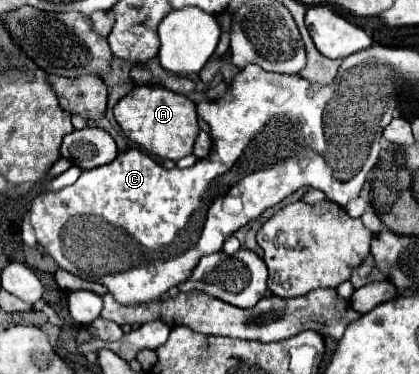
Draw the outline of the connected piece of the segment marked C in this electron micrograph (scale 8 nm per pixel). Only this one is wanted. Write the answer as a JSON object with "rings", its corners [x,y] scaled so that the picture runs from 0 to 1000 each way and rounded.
{"rings":[[[613,171],[585,176],[518,267],[470,278],[470,305],[504,337],[508,388],[494,422],[470,428],[456,449],[399,455],[360,417],[313,396],[251,444],[198,455],[179,492],[136,513],[103,513],[74,540],[74,604],[88,647],[141,717],[198,749],[246,759],[284,813],[341,813],[375,802],[403,770],[442,754],[489,679],[523,674],[537,636],[718,497],[761,503],[785,535],[823,551],[847,529],[847,513],[862,513],[900,428],[895,417],[876,417],[876,439],[857,449],[857,471],[828,481],[828,492],[800,481],[771,449],[771,428],[742,406],[742,385],[752,385],[742,374],[742,321],[752,321],[752,299],[742,299],[742,235],[752,225],[714,198],[652,198]]]}

